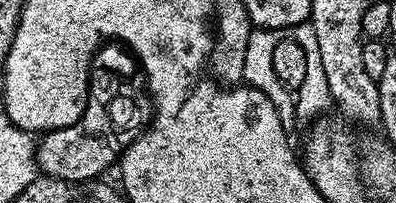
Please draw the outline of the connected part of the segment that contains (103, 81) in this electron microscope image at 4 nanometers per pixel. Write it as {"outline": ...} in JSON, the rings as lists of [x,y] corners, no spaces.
{"outline":[[[100,62],[91,67],[86,108],[82,115],[86,117],[86,130],[48,130],[37,139],[35,160],[37,169],[43,175],[69,184],[93,181],[101,177],[104,170],[109,167],[111,169],[117,163],[123,151],[144,129],[143,123],[130,122],[129,84],[100,65]]]}

